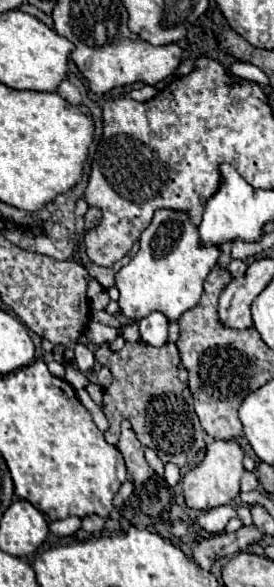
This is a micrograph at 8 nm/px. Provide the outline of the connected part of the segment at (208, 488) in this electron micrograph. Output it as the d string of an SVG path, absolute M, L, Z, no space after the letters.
M224 440L210 442L204 462L200 466L188 470L182 476L182 494L184 494L186 506L192 510L208 512L212 508L230 504L240 494L240 476L244 472L242 458L244 458L244 452L236 442L230 442L230 440L228 442L224 442Z

